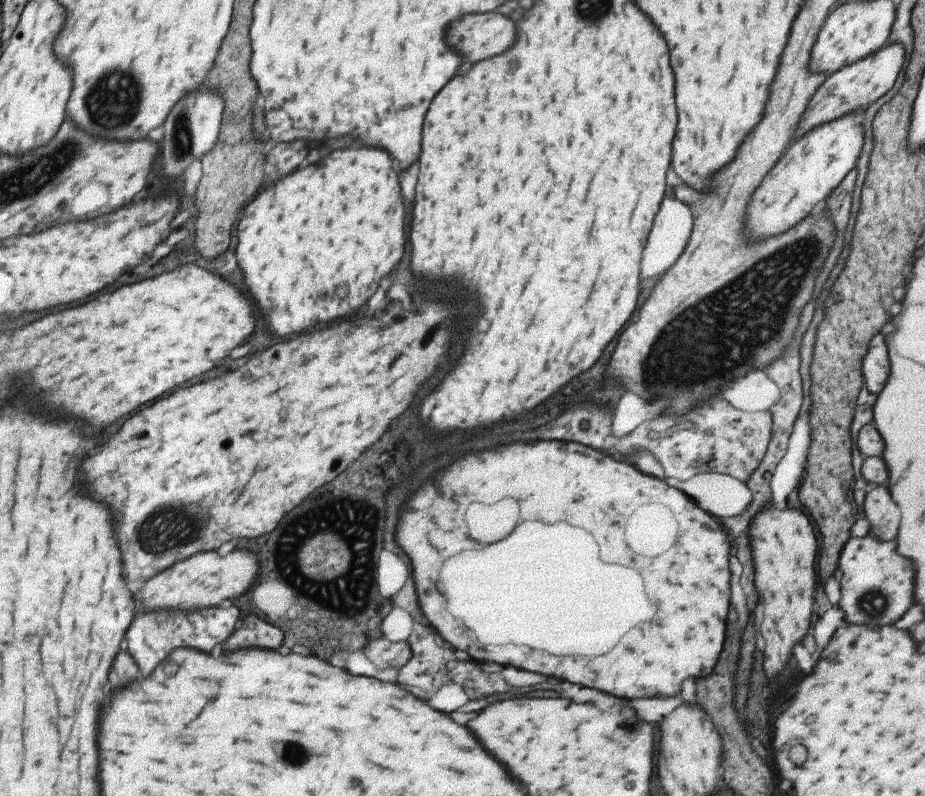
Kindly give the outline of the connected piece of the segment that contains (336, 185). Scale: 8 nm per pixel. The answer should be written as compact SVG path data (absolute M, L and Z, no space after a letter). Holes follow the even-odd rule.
M366 146L344 148L344 150L334 150L326 160L300 168L300 170L288 174L286 178L278 180L274 186L268 186L265 190L258 192L258 196L246 206L240 220L236 256L238 256L238 264L246 278L246 286L250 290L250 294L254 296L254 300L260 306L270 304L270 314L268 314L270 330L278 336L288 336L288 334L300 334L300 332L318 328L318 324L328 324L338 318L346 318L346 316L354 314L364 302L368 302L368 298L376 292L378 282L396 268L398 260L404 254L404 244L406 244L404 228L406 228L406 210L404 210L404 200L400 196L398 172L394 170L394 162L392 162L390 154L382 148L366 148ZM340 288L344 288L346 292L340 294Z

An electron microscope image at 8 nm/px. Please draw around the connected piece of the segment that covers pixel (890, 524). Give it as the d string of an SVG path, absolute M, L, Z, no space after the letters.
M878 485L872 491L866 493L863 510L872 526L872 534L878 540L894 540L898 522L900 522L900 510L892 502L888 490L884 485Z

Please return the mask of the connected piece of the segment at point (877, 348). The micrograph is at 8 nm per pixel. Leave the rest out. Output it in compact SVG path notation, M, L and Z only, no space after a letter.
M878 332L870 341L868 352L861 360L864 386L875 395L882 392L885 380L889 377L891 371L884 338L884 334Z

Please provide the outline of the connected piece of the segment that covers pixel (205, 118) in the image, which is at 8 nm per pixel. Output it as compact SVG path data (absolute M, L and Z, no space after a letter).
M206 82L196 90L176 102L170 110L164 126L162 138L162 160L164 160L164 176L178 178L194 160L206 154L217 141L221 127L225 100L220 89L209 87Z

